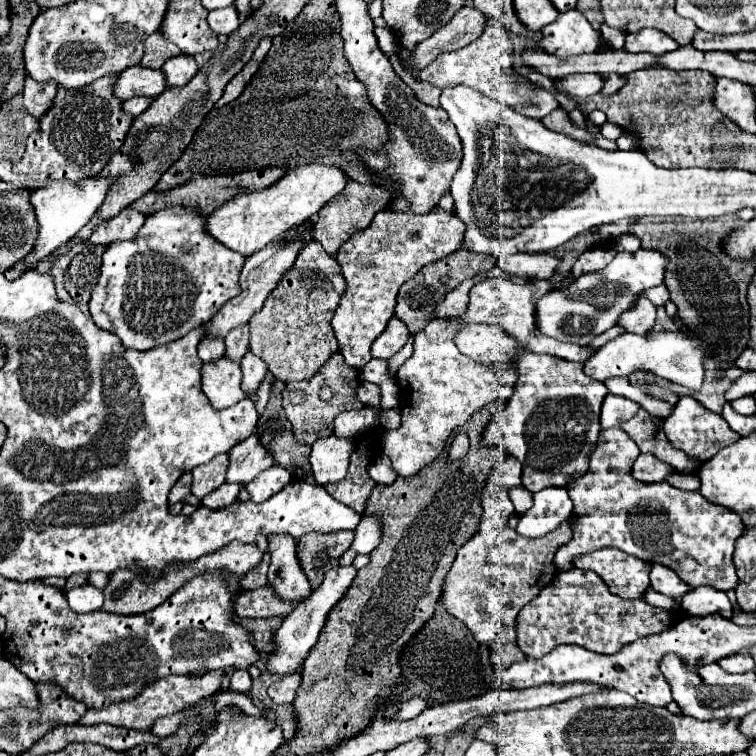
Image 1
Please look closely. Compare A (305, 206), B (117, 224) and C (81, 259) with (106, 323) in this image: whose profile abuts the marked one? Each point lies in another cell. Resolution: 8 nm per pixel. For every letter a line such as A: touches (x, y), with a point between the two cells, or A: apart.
A: touches (222, 242)
B: touches (130, 238)
C: touches (98, 276)

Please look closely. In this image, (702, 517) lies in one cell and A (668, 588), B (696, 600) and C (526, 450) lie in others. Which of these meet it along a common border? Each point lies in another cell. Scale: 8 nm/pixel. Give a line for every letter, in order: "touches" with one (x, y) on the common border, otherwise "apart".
A: touches (675, 572)
B: touches (709, 587)
C: touches (591, 453)

